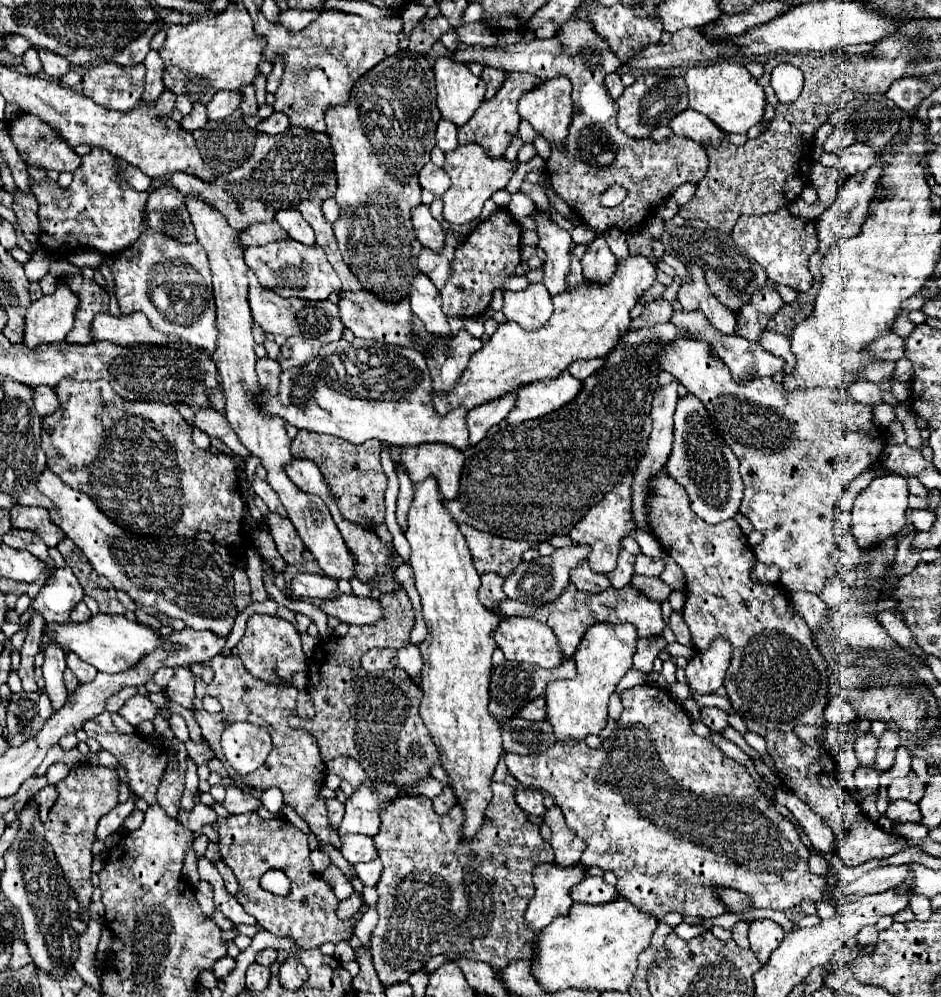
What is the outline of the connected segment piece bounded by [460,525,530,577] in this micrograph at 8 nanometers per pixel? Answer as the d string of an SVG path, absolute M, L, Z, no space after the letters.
M462 525L460 527L466 545L472 553L474 567L480 575L492 571L500 577L508 577L512 569L522 561L522 553L530 549L526 541L514 541L514 539L502 539L490 533L476 531L474 527Z

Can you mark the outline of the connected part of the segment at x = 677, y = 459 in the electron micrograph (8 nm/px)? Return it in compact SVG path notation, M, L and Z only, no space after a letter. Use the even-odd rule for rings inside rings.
M692 393L678 401L678 409L674 415L674 449L666 469L670 477L686 489L690 507L700 519L720 523L732 519L738 513L744 489L742 477L738 473L738 459L718 435L706 407Z

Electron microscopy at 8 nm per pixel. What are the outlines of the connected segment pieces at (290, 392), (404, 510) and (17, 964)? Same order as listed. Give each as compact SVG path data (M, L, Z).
M336 341L328 343L320 349L318 357L304 367L292 367L280 373L278 391L272 393L268 389L260 389L256 393L256 405L264 413L264 417L280 417L296 429L306 429L312 433L326 433L340 437L348 443L364 443L368 439L376 439L388 445L422 445L422 443L446 443L460 451L468 449L468 429L466 429L466 409L452 409L446 417L440 417L430 401L430 371L426 367L426 359L410 347L400 345L384 345L376 341Z
M395 466L395 471L399 480L399 494L397 497L396 519L402 530L406 530L406 517L413 499L413 487L408 475L404 473L402 467Z
M16 939L16 943L12 943L12 957L10 957L10 967L12 969L20 969L24 965L32 963L32 957L28 953L28 947L24 945L24 941Z

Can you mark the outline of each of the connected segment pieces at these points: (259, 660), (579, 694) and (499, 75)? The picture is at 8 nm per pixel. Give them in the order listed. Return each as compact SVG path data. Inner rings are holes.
M252 613L248 617L246 633L236 649L248 673L252 673L252 677L260 681L268 681L270 685L294 685L292 675L298 671L308 671L308 657L300 647L300 635L296 627L276 615Z
M596 623L582 637L576 649L578 675L570 681L556 681L544 691L546 699L546 721L552 725L552 731L558 741L582 741L590 733L600 733L606 727L608 717L608 699L614 693L618 681L632 669L632 655L636 651L636 627L630 623L610 625Z
M484 67L482 71L482 79L486 83L486 97L494 97L496 91L500 89L500 85L506 79L506 71L504 69L494 69L494 67Z

